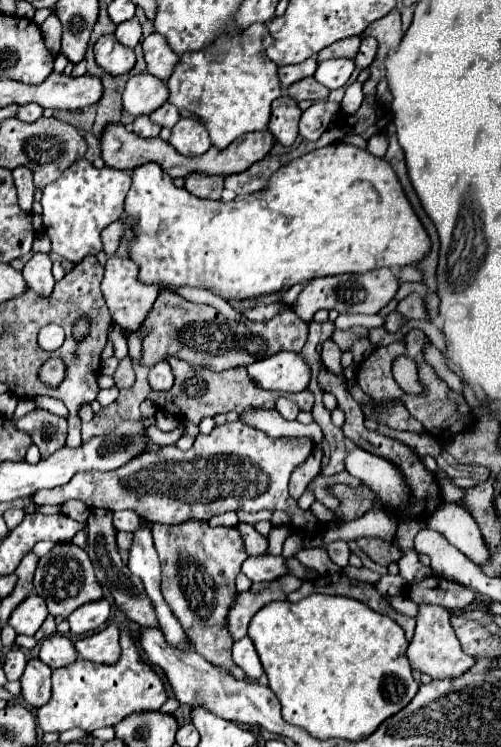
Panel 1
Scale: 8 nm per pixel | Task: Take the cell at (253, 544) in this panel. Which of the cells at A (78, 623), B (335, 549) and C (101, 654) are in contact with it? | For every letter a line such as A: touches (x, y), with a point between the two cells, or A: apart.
A: apart
B: apart
C: apart

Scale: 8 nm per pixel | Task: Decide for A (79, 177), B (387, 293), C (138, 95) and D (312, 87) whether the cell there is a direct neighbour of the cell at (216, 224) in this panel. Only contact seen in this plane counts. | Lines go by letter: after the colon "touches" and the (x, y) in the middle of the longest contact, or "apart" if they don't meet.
A: touches (124, 202)
B: touches (347, 273)
C: apart
D: apart

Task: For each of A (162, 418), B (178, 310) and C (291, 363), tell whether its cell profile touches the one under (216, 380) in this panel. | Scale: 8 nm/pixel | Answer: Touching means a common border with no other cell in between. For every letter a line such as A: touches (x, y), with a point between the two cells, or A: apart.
A: touches (168, 412)
B: touches (202, 367)
C: touches (260, 386)

